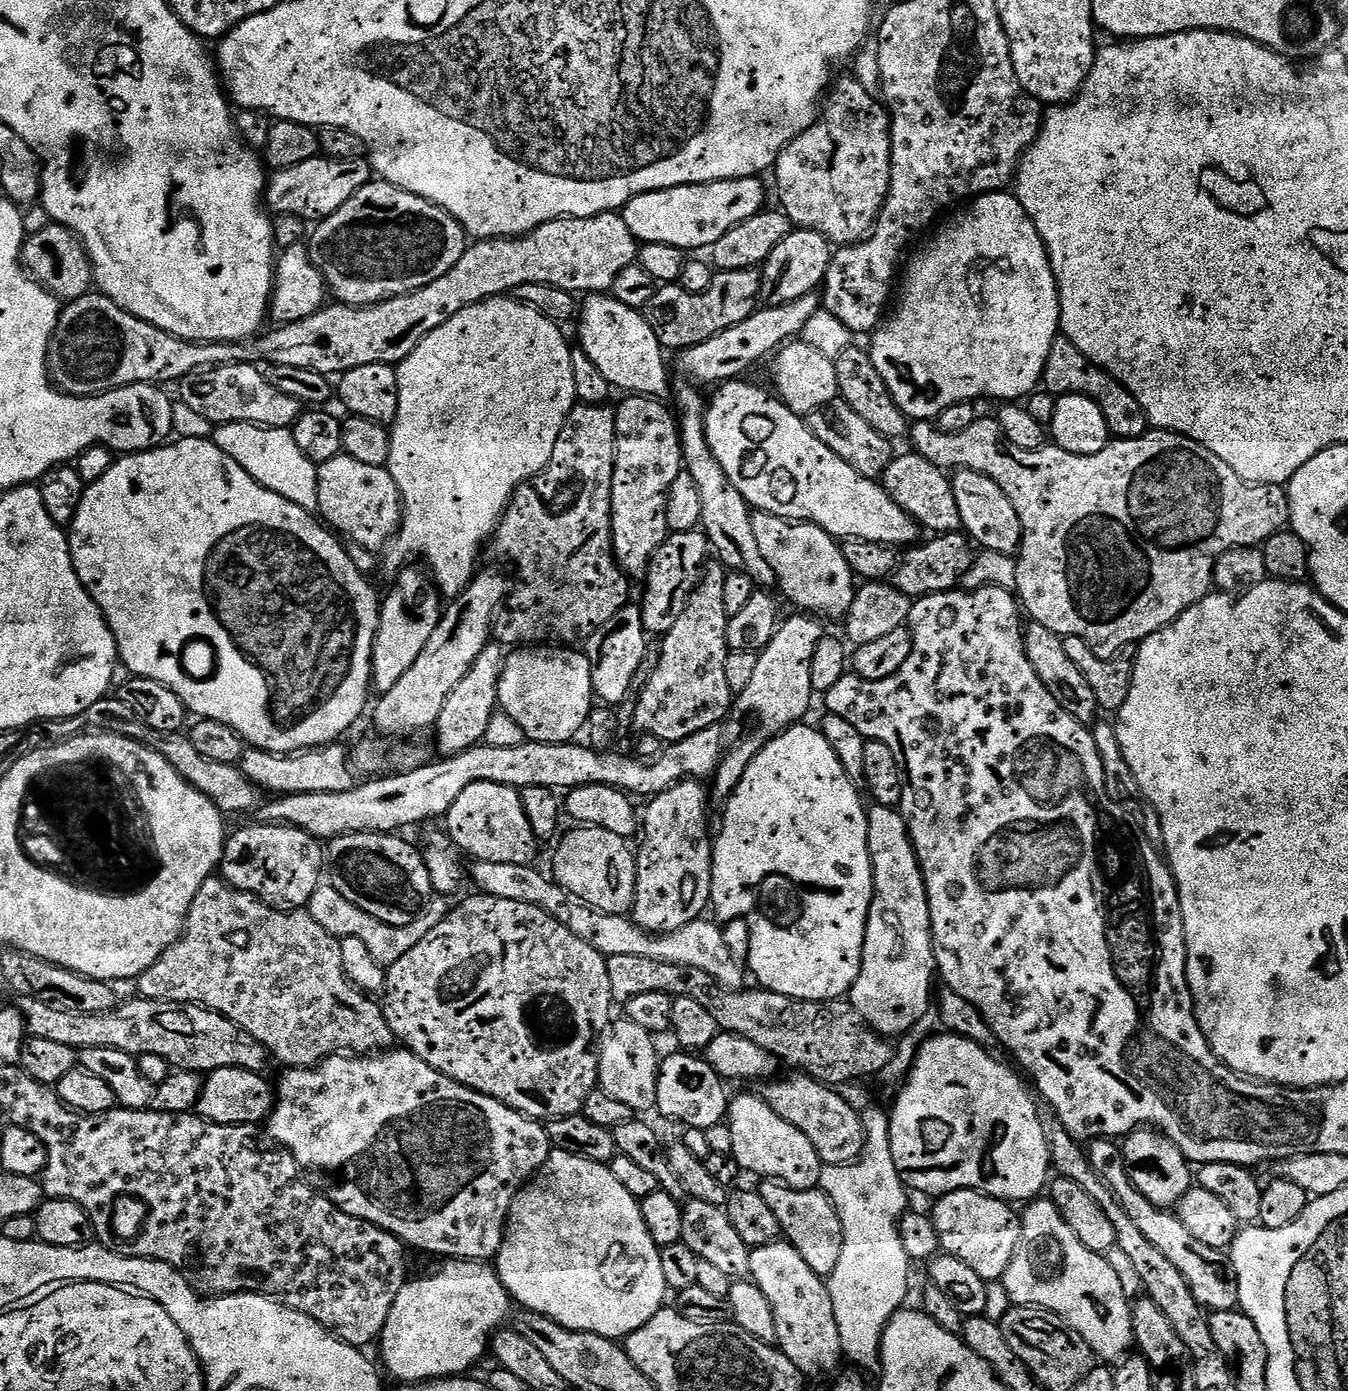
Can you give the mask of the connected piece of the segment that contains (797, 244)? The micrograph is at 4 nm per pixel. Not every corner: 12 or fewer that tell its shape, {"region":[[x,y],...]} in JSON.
{"region":[[794,230],[766,258],[759,299],[774,308],[816,292],[833,245]]}

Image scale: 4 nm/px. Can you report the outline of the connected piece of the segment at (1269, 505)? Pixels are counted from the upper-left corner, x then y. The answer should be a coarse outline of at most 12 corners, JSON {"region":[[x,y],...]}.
{"region":[[911,425],[1022,529],[1035,623],[1111,660],[1288,524],[1174,432],[1023,452]]}

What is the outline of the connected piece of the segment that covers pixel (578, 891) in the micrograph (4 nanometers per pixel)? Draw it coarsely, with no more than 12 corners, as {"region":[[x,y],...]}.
{"region":[[576,826],[552,856],[555,883],[596,912],[625,915],[633,849]]}

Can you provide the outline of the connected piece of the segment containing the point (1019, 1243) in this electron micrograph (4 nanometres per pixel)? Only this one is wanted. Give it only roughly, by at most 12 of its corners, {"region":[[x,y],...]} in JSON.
{"region":[[1055,1203],[1019,1217],[1002,1287],[1097,1361],[1133,1347],[1132,1304]]}

